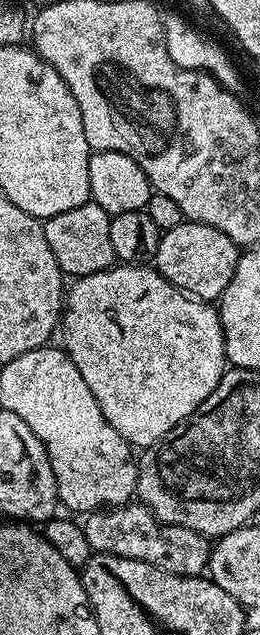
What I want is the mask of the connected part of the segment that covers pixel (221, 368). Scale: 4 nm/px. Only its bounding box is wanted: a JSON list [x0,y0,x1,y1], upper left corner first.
[61,263,229,447]

